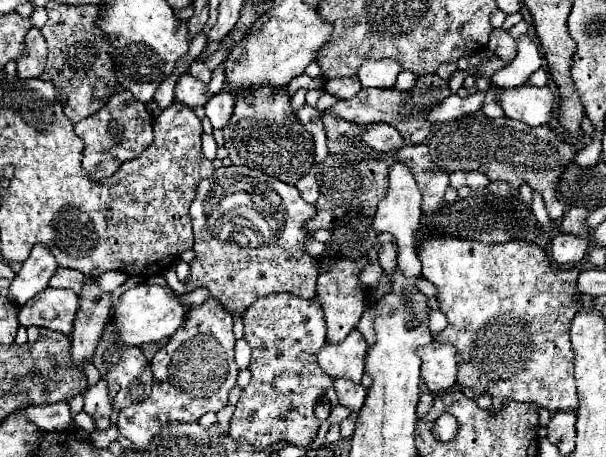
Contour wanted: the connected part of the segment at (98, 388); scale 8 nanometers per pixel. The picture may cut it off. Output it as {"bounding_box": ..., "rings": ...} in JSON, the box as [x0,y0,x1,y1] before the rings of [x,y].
{"bounding_box":[83,379,113,431],"rings":[[[101,379],[97,385],[89,387],[85,393],[85,407],[83,411],[95,419],[95,429],[103,431],[109,427],[109,415],[113,411],[111,397],[107,393],[107,383]]]}

